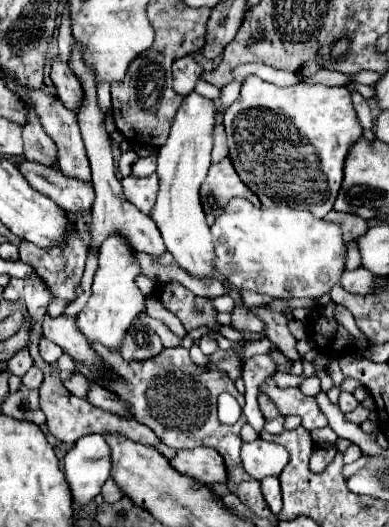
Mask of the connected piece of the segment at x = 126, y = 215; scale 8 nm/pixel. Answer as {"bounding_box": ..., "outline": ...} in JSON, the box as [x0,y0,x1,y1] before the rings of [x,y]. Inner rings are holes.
{"bounding_box":[69,44,165,256],"outline":[[[75,44],[73,52],[71,52],[69,66],[71,66],[71,70],[75,70],[75,74],[83,82],[83,90],[85,90],[83,108],[79,110],[77,118],[79,118],[83,142],[85,142],[85,148],[87,148],[87,156],[89,156],[89,162],[91,162],[93,186],[95,186],[95,202],[93,202],[93,208],[91,208],[91,226],[89,226],[89,234],[91,234],[91,246],[89,248],[93,250],[95,256],[99,256],[99,246],[111,234],[119,234],[119,238],[123,238],[133,250],[145,252],[149,256],[159,256],[165,250],[165,244],[163,244],[163,238],[161,238],[157,226],[153,224],[153,220],[147,214],[143,214],[141,210],[135,210],[135,206],[131,206],[123,198],[123,186],[121,186],[121,180],[115,176],[115,166],[113,166],[113,158],[111,158],[111,138],[109,138],[109,134],[105,130],[105,124],[103,124],[105,116],[97,106],[95,80],[91,76],[91,70],[87,70],[79,50],[81,48]]]}

